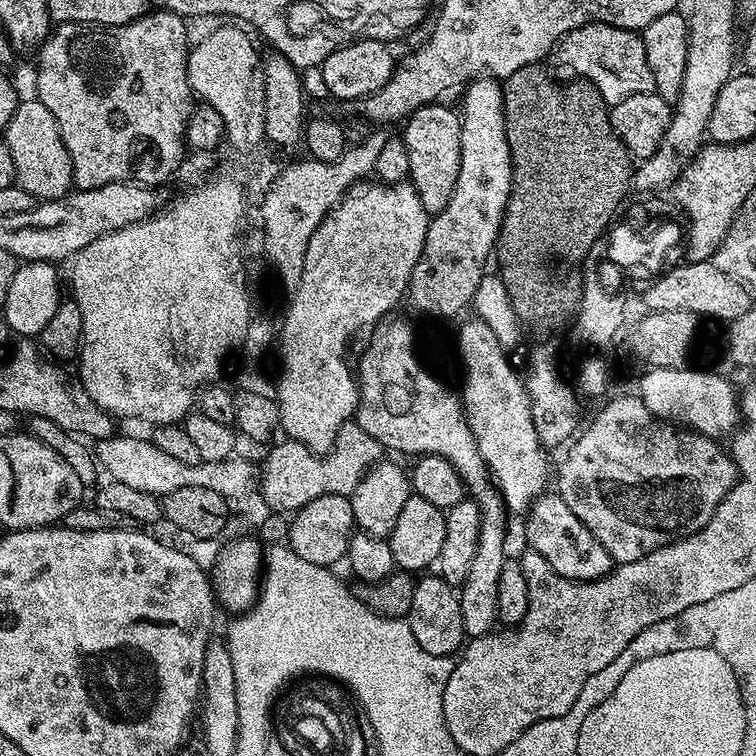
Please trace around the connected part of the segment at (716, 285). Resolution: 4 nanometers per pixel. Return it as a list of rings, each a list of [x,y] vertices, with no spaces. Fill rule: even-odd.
[[[693,260],[683,263],[677,268],[670,269],[671,267],[669,267],[663,274],[657,275],[653,279],[657,280],[644,292],[645,309],[654,312],[686,310],[701,318],[713,316],[716,320],[731,322],[742,318],[742,314],[746,314],[746,310],[754,307],[753,293],[750,289],[730,274],[718,270],[718,266],[712,260]]]

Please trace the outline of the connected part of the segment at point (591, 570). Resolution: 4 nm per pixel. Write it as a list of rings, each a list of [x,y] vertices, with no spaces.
[[[545,491],[544,495],[537,498],[528,509],[526,519],[524,532],[528,535],[527,547],[542,554],[542,558],[546,558],[546,562],[550,562],[558,574],[571,580],[597,580],[612,571],[612,555],[604,549],[602,542],[598,542],[598,538],[594,538],[594,534],[590,534],[590,530],[586,530],[574,510],[570,510],[570,506],[566,506],[566,502],[562,502],[555,491]]]

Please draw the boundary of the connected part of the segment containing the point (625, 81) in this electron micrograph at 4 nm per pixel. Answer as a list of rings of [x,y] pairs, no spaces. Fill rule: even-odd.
[[[587,24],[567,32],[550,53],[550,60],[572,71],[576,78],[589,80],[609,106],[622,102],[630,94],[654,89],[654,78],[646,62],[644,41],[633,29],[615,28],[609,24]]]

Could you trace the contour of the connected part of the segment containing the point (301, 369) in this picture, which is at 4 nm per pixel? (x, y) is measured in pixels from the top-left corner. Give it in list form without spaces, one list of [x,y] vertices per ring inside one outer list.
[[[359,182],[347,189],[346,193],[339,200],[339,203],[333,205],[328,213],[325,214],[324,220],[317,229],[314,230],[313,236],[309,240],[306,248],[305,268],[302,270],[301,281],[298,282],[296,288],[291,293],[292,301],[288,304],[288,309],[282,313],[281,328],[278,335],[278,367],[280,366],[280,381],[276,384],[276,392],[274,391],[274,399],[276,405],[280,407],[280,427],[279,431],[283,433],[289,440],[297,440],[302,442],[302,446],[306,446],[314,453],[323,454],[329,452],[332,448],[332,439],[340,431],[343,424],[349,423],[355,417],[356,406],[360,402],[360,389],[357,381],[354,379],[354,372],[348,369],[348,360],[344,355],[348,352],[348,343],[352,340],[352,335],[359,328],[365,330],[371,329],[380,323],[393,311],[392,308],[399,300],[405,299],[408,291],[408,283],[412,277],[414,266],[418,262],[418,258],[424,249],[426,242],[426,230],[428,229],[428,221],[430,213],[422,206],[422,202],[416,193],[416,187],[411,182],[403,183],[383,183],[383,182]]]

